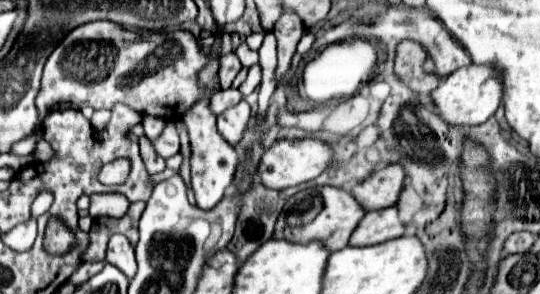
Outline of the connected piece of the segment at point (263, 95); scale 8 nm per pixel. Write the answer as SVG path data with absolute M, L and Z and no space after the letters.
M266 34L260 54L260 66L262 66L262 82L260 82L260 116L266 112L270 96L276 88L276 38L274 34Z

